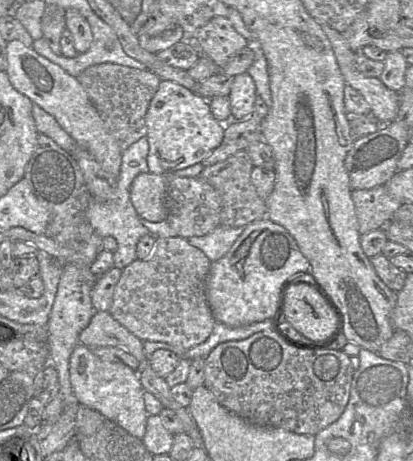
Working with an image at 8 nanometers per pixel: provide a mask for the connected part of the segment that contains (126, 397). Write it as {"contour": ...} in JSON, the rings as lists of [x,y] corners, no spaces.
{"contour":[[[78,343],[70,357],[70,383],[75,398],[80,406],[97,411],[114,422],[132,436],[143,439],[149,415],[144,403],[144,389],[137,372],[120,361],[108,361],[95,355],[89,346]]]}

